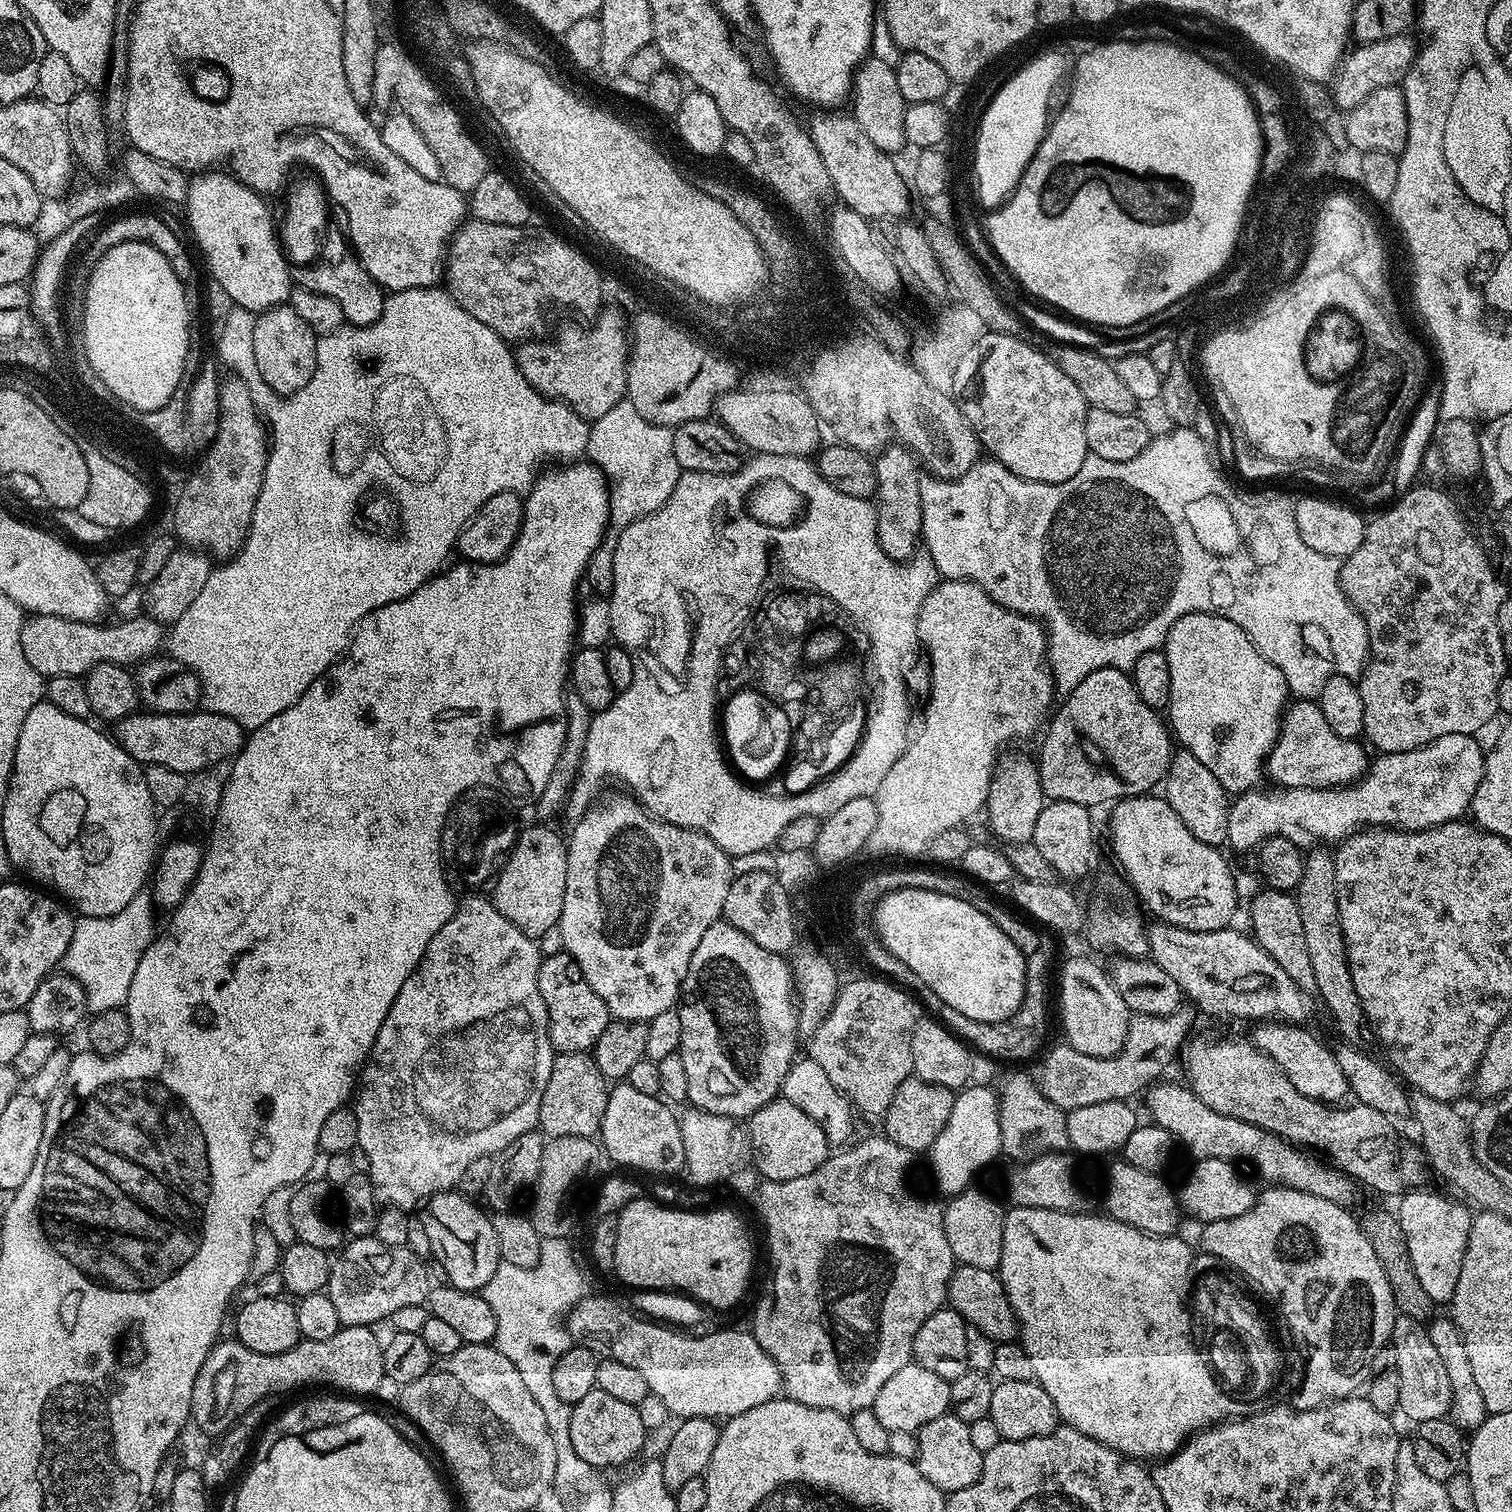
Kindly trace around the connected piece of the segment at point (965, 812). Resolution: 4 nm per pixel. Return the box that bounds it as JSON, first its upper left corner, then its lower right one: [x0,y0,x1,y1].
[867,580,1057,856]

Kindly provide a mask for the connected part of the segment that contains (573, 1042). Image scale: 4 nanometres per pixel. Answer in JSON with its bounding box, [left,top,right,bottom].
[536,950,610,1052]

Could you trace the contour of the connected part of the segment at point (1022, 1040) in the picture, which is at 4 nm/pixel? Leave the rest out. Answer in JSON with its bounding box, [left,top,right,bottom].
[943,976,1052,1060]

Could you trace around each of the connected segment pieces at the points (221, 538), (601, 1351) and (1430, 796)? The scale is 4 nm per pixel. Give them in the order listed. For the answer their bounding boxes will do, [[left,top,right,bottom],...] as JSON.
[[173,379,268,560],[566,1294,782,1417],[1227,734,1485,852]]

